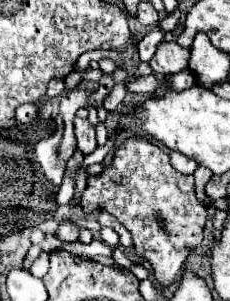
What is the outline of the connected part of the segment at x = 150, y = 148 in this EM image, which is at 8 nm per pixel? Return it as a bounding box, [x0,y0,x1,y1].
[81,135,209,285]

